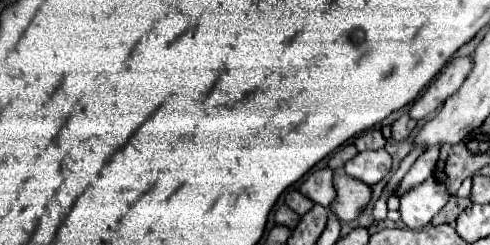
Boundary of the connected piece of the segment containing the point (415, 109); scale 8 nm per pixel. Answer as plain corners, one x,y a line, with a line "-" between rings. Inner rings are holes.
472,56
450,60
446,64
446,68
424,90
422,98
418,98
414,102
414,106
412,106
412,110
408,114
414,120
432,116
446,102
446,98
452,96
452,92
458,92
458,88
462,86
462,82
466,80
466,76
470,74
470,66
474,66

